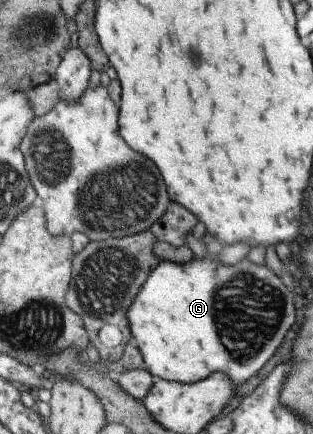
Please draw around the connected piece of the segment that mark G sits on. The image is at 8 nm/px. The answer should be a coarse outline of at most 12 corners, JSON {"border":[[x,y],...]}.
{"border":[[219,253],[155,267],[131,311],[158,378],[253,379],[297,323]]}

